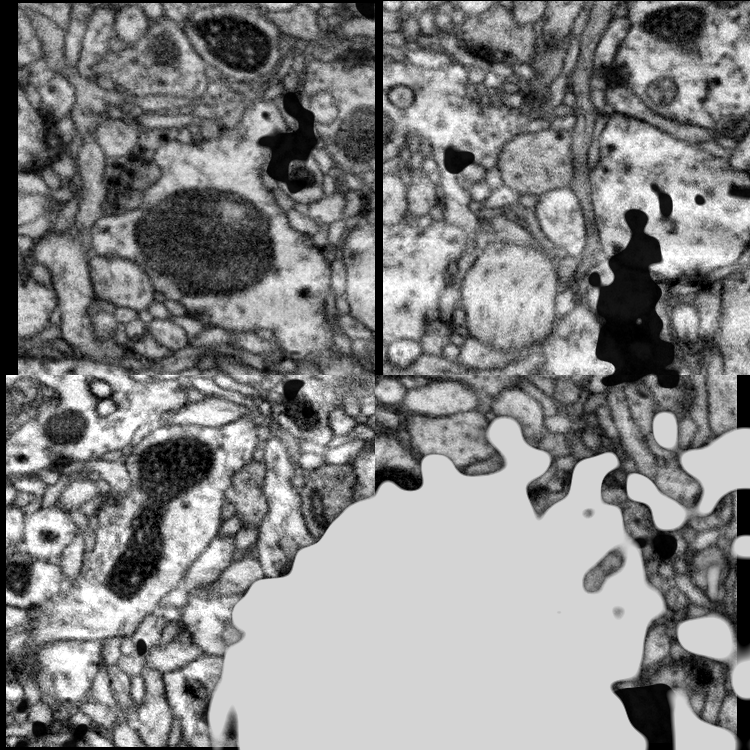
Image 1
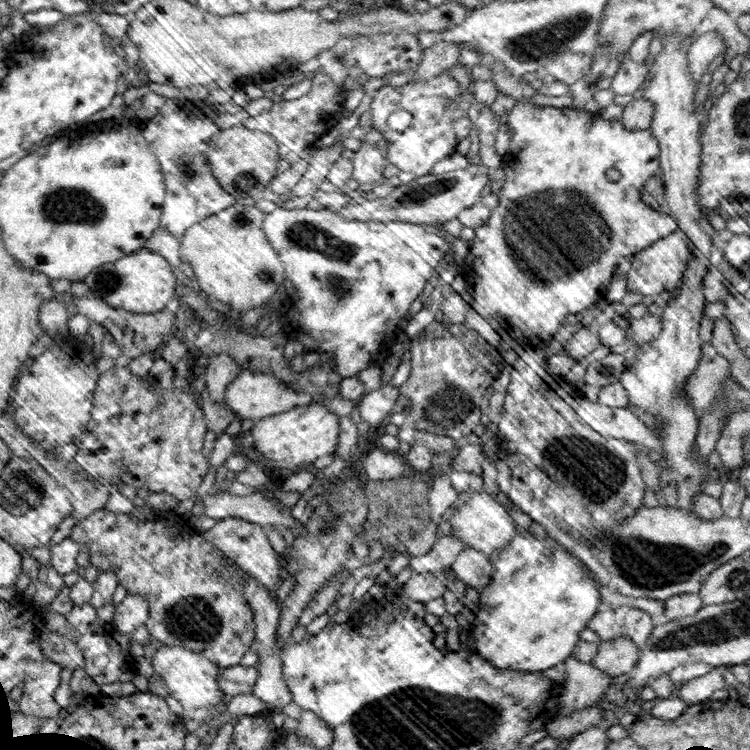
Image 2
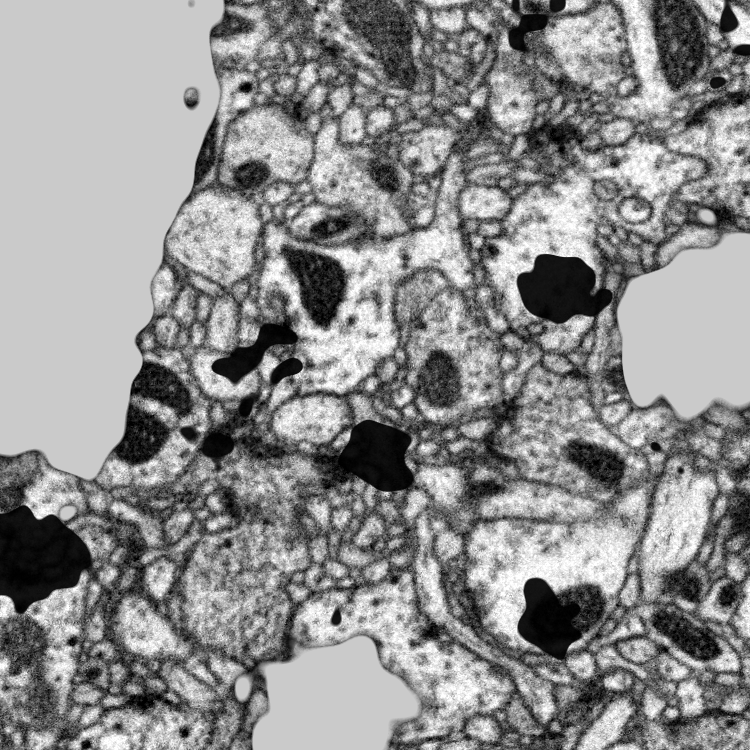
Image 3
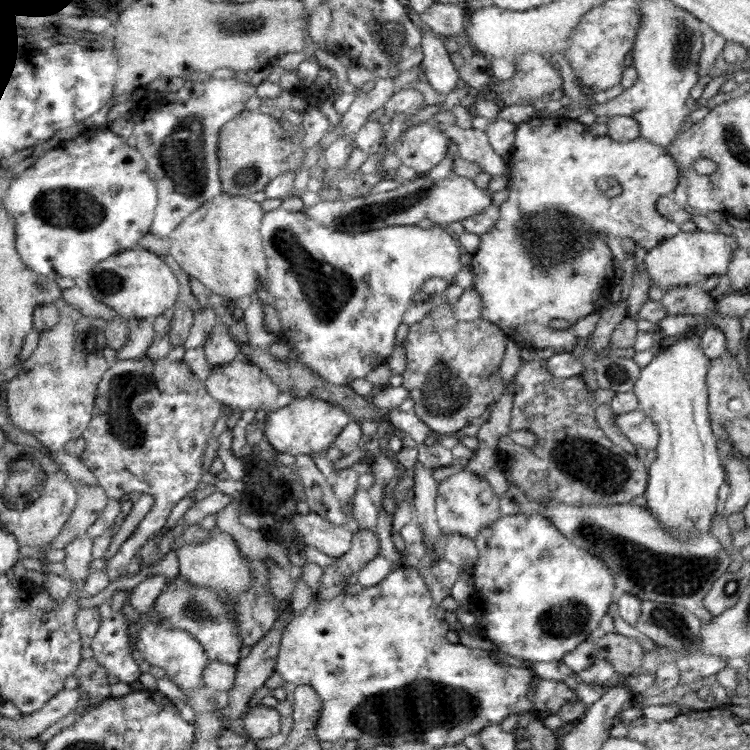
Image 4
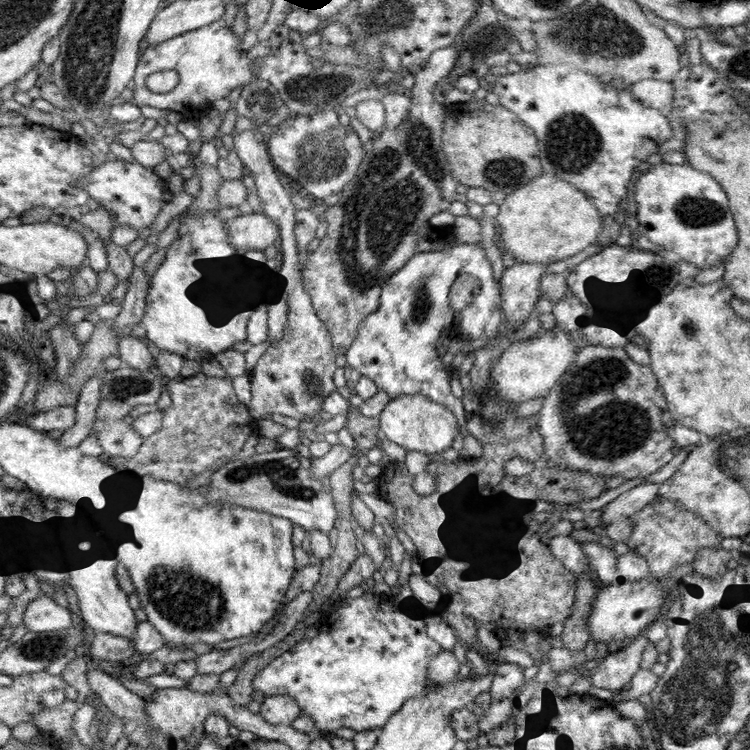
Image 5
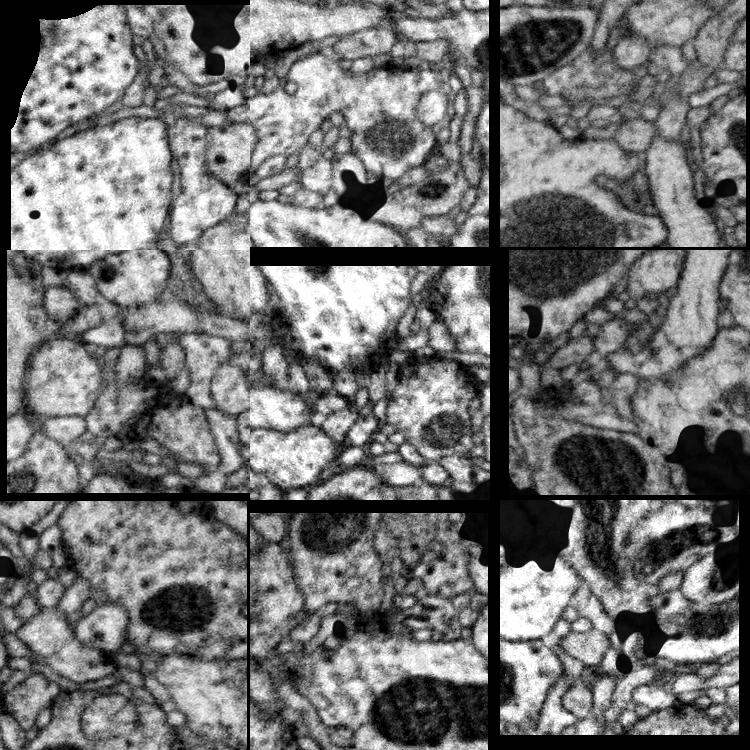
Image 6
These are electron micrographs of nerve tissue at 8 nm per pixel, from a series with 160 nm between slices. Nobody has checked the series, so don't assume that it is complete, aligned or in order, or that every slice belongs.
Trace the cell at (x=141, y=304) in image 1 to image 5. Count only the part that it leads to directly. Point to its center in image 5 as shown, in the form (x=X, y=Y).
(x=36, y=249)

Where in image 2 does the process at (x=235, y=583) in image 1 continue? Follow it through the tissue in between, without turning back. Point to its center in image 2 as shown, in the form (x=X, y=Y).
(x=472, y=567)

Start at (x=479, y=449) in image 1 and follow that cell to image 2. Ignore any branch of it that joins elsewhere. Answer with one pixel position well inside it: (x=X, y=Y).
(x=297, y=437)

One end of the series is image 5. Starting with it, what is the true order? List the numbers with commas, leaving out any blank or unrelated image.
5, 3, 4, 2, 6, 1

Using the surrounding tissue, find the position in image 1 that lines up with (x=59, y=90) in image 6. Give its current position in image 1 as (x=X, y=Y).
(x=712, y=95)

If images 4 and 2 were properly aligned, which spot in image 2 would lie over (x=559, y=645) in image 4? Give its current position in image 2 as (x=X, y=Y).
(x=557, y=649)

